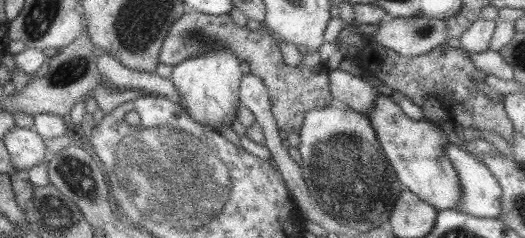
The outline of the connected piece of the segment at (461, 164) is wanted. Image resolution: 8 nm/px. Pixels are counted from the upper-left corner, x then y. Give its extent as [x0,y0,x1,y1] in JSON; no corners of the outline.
[444,144,501,218]

